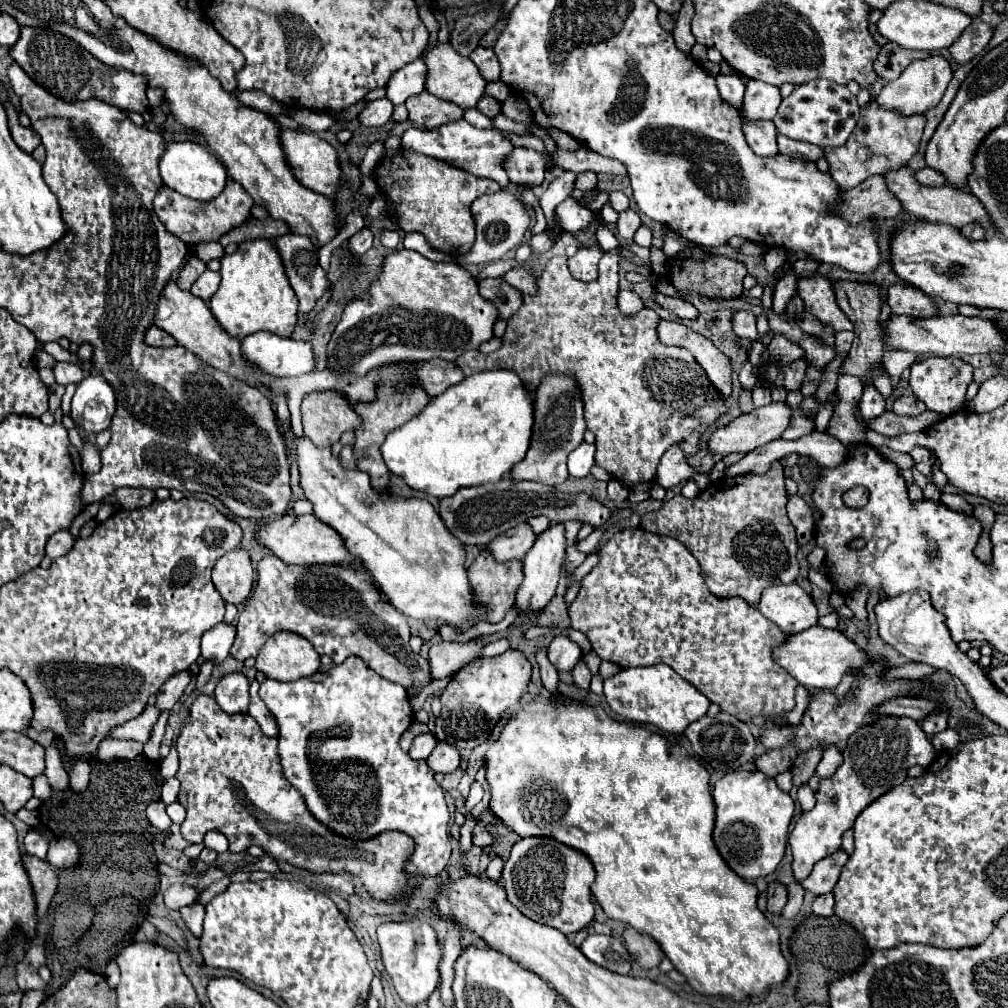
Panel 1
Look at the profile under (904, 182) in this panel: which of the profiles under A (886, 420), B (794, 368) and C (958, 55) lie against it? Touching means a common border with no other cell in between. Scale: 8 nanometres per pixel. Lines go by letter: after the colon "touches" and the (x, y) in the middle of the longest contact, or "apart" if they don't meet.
A: apart
B: apart
C: apart

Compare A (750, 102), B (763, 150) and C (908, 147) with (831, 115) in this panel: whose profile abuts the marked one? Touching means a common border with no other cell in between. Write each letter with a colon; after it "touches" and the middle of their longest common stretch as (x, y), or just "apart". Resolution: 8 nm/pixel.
A: touches (777, 108)
B: touches (775, 126)
C: touches (849, 135)

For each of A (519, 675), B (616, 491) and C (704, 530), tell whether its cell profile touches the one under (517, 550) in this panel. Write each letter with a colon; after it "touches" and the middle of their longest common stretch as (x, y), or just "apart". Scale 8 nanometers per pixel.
A: apart
B: apart
C: apart

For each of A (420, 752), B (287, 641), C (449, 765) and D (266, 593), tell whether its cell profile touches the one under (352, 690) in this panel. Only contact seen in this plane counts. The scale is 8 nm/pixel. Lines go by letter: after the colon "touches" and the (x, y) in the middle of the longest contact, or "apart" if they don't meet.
A: touches (414, 758)
B: touches (292, 680)
C: touches (429, 767)
D: touches (372, 669)

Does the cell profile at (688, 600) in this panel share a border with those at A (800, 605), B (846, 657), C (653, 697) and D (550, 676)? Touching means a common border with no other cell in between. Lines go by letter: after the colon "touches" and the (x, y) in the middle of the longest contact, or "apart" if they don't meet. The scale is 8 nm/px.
A: touches (771, 620)
B: touches (779, 664)
C: touches (677, 674)
D: apart

